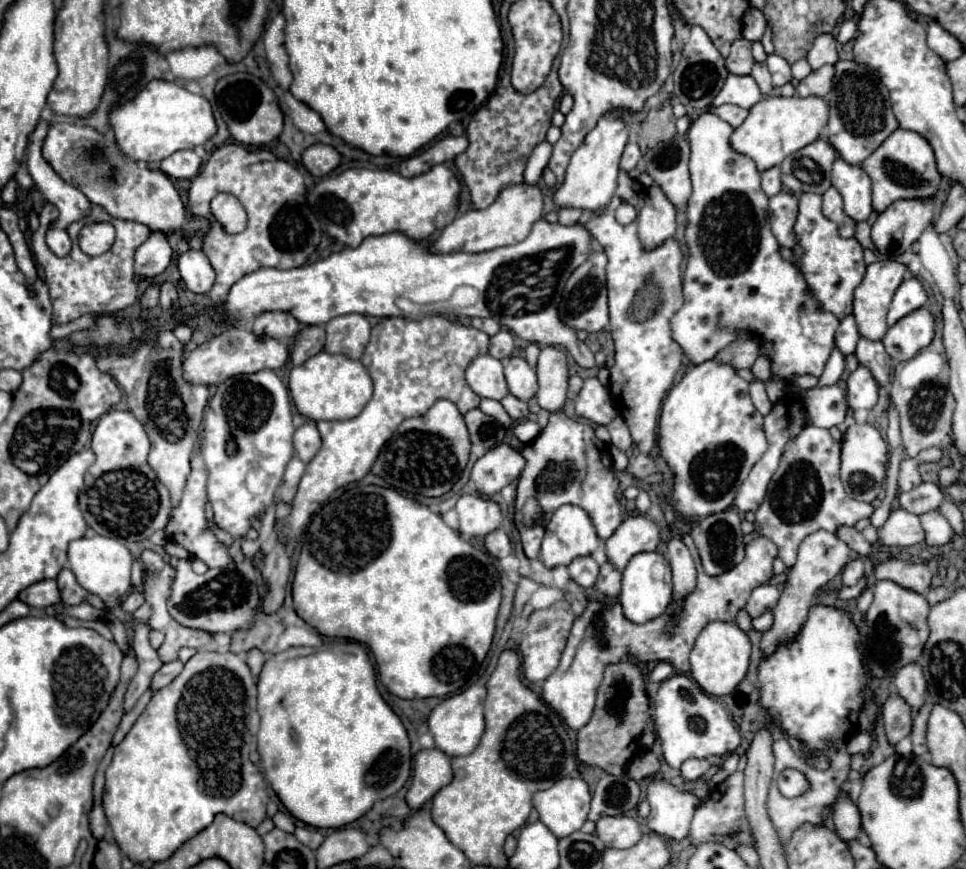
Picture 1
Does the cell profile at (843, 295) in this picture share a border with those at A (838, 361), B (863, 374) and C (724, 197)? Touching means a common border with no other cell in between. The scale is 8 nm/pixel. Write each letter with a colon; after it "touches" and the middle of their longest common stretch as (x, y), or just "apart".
A: apart
B: apart
C: touches (814, 295)

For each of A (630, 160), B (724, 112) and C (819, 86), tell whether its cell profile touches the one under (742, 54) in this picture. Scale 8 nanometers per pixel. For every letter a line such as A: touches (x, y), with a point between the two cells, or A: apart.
A: apart
B: apart
C: apart

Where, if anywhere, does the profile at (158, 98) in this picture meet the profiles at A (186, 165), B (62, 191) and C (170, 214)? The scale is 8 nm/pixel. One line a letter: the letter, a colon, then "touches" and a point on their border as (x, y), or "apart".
A: touches (176, 151)
B: apart
C: touches (117, 146)

